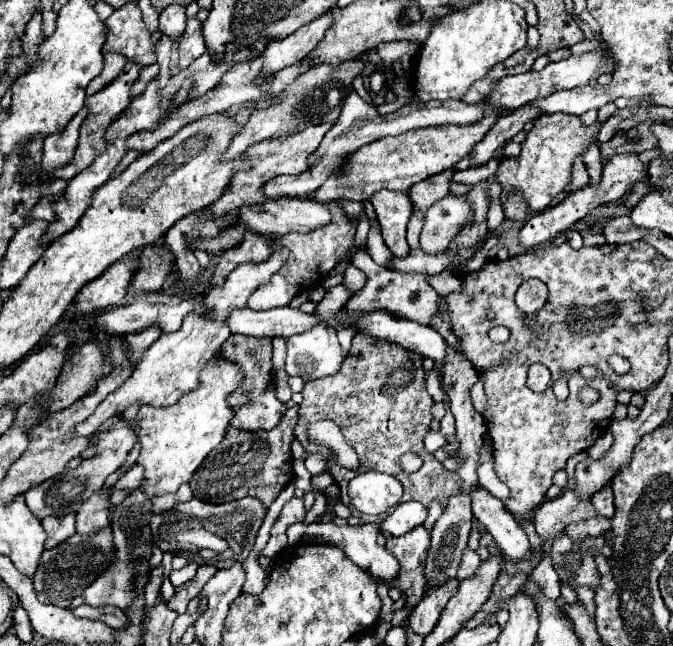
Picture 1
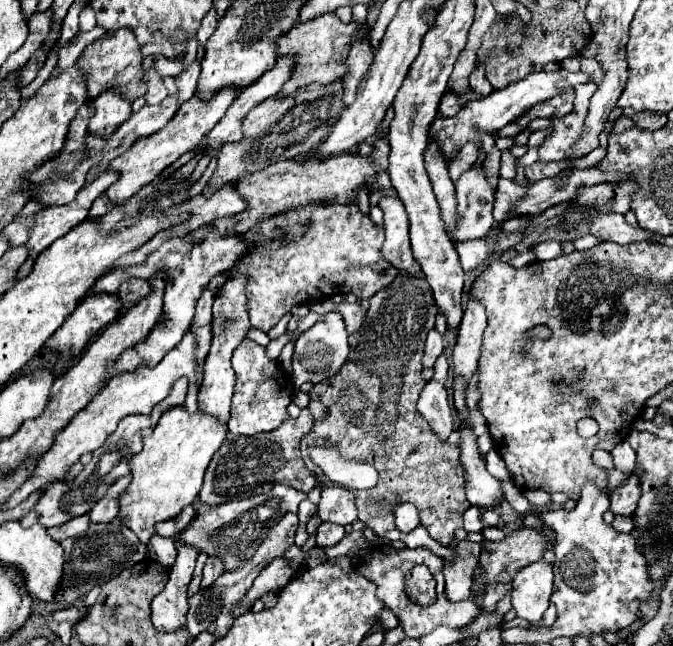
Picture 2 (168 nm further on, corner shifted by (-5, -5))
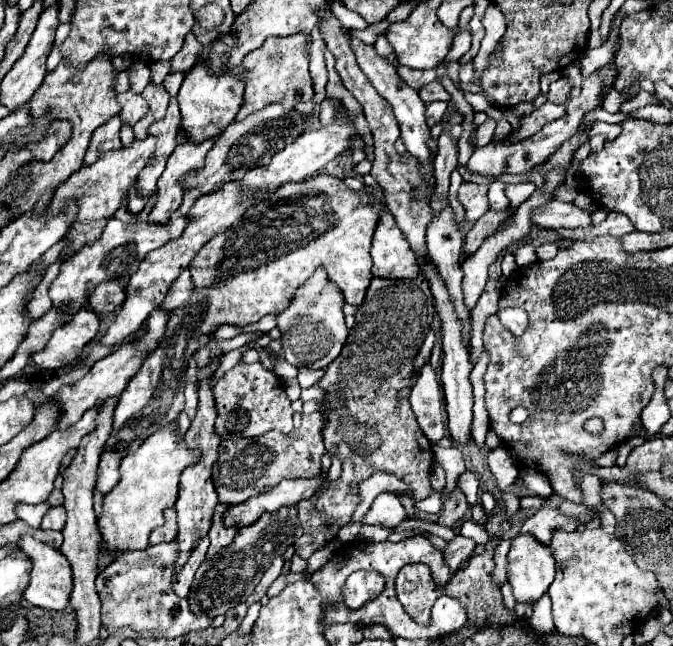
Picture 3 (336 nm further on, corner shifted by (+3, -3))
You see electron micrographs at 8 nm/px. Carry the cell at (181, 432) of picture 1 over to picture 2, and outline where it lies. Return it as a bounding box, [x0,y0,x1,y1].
[119,406,227,544]

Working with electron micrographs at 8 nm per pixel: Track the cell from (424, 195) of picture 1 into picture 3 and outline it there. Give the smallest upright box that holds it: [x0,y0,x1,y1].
[475,118,495,146]

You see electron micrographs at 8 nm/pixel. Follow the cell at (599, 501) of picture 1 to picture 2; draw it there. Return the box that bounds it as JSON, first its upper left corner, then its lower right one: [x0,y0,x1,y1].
[611,476,639,516]

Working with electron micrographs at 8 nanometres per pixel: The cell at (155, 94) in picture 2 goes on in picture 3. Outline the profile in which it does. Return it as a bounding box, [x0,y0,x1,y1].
[117,90,149,126]

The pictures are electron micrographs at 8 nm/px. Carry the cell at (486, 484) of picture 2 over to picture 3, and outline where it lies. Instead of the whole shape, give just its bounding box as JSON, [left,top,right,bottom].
[421,262,473,444]

